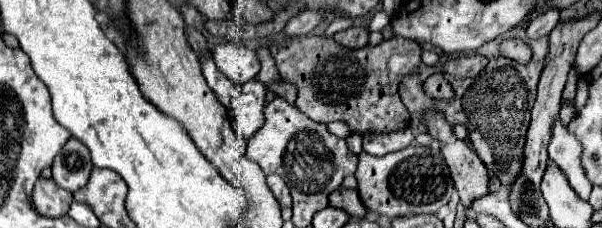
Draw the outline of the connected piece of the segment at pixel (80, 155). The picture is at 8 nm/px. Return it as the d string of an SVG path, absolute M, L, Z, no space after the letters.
M74 137L66 141L62 151L54 157L52 163L52 179L66 191L76 193L90 179L92 163L88 161L88 149L80 145Z

